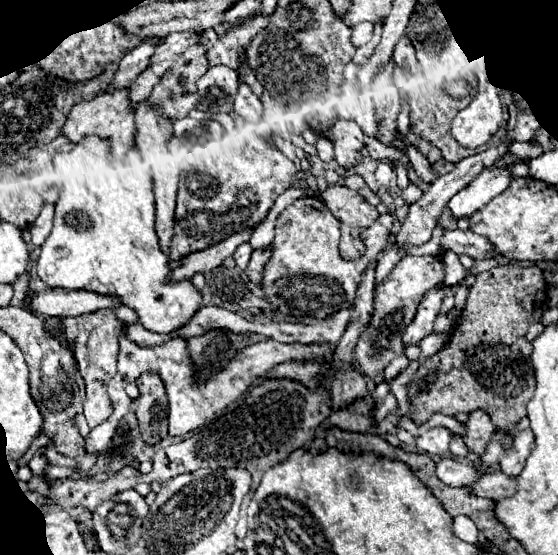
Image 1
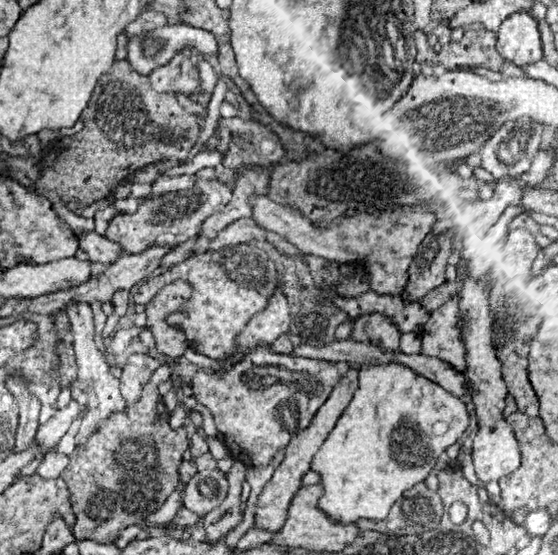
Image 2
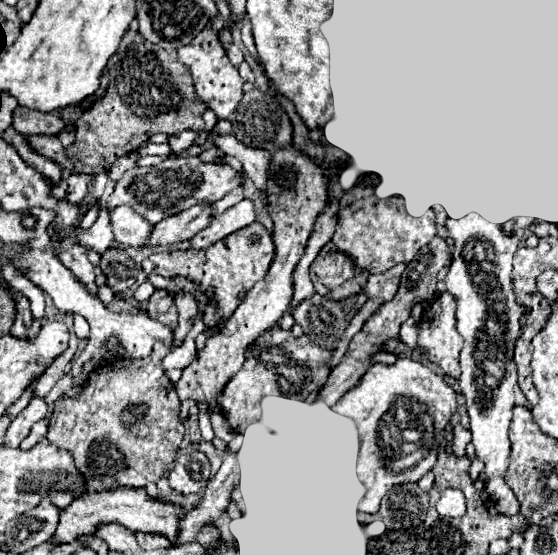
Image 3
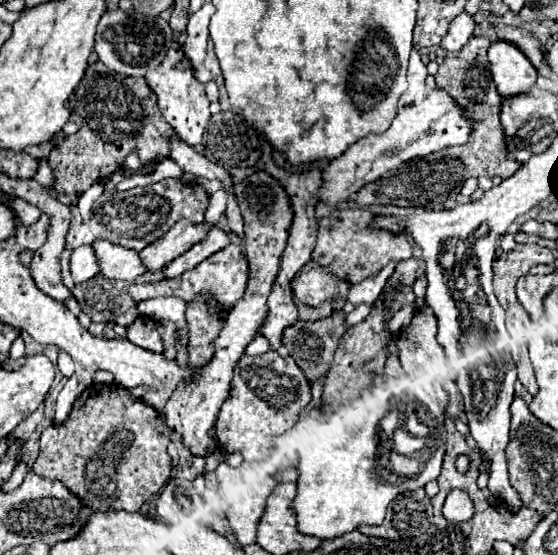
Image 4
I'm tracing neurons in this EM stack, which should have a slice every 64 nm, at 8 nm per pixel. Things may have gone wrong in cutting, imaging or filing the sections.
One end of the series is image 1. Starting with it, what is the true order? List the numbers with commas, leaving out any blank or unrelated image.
1, 2, 3, 4

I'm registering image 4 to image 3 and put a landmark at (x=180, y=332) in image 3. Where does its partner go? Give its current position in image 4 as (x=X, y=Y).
(x=163, y=357)

